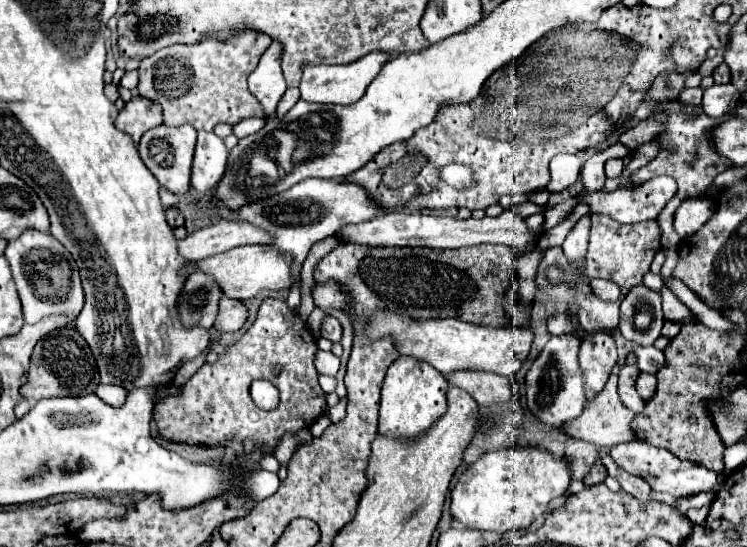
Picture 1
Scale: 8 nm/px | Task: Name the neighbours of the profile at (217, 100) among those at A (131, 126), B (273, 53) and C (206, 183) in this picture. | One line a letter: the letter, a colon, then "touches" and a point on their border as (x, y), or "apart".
A: touches (152, 101)
B: touches (250, 73)
C: touches (205, 130)

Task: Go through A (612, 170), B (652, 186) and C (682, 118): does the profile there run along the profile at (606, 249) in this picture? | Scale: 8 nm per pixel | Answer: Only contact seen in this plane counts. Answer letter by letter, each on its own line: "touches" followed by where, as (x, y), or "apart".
A: apart
B: touches (621, 222)
C: touches (660, 232)

